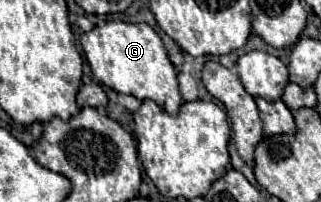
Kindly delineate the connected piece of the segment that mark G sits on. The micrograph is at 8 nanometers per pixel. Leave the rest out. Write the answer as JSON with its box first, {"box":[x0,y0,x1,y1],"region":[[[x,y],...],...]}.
{"box":[81,21,183,115],"region":[[[123,21],[99,23],[89,33],[81,35],[81,45],[93,75],[103,85],[115,89],[117,93],[133,95],[137,99],[153,99],[171,115],[179,113],[183,97],[177,89],[177,73],[173,63],[169,61],[161,37],[153,31],[151,25],[147,23],[133,25]]]}

